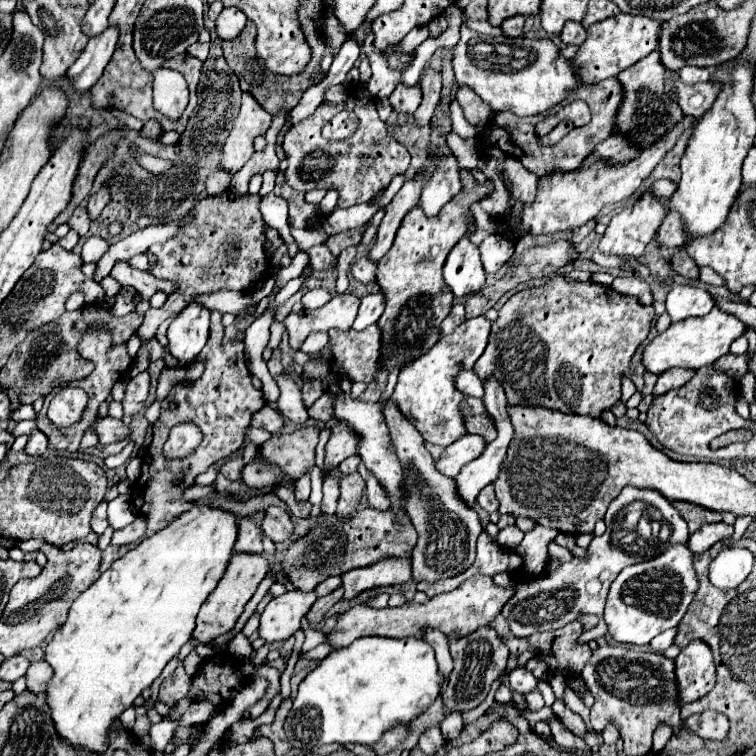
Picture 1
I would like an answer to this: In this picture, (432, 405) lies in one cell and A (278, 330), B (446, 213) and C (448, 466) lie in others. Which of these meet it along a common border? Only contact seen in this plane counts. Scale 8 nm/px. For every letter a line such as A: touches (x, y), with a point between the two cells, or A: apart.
A: apart
B: touches (422, 355)
C: touches (454, 441)

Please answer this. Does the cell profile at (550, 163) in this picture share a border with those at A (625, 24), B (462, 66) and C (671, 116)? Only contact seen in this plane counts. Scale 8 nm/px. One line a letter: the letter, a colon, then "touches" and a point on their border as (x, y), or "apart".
A: touches (597, 83)
B: touches (515, 114)
C: touches (619, 102)

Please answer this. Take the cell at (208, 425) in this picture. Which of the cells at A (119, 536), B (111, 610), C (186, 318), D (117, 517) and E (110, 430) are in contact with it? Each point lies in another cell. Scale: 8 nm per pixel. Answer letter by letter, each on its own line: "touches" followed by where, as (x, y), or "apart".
A: touches (145, 524)
B: touches (170, 523)
C: touches (208, 335)
D: touches (132, 505)
E: apart

